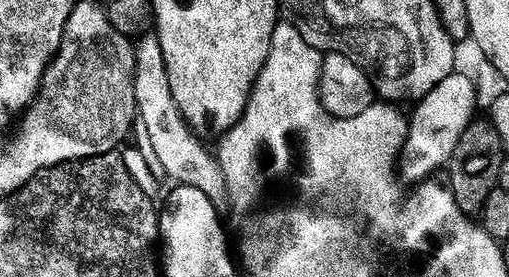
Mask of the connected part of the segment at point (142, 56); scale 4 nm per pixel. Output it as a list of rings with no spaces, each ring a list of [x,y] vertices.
[[[145,33],[133,47],[133,88],[135,89],[136,118],[139,127],[143,130],[143,137],[151,141],[155,153],[163,165],[166,176],[177,185],[191,185],[207,193],[211,205],[219,209],[229,202],[227,181],[223,177],[223,169],[218,162],[218,156],[204,147],[197,132],[187,125],[177,108],[175,97],[171,97],[171,85],[167,85],[167,69],[163,65],[163,55],[159,49],[156,38]]]

